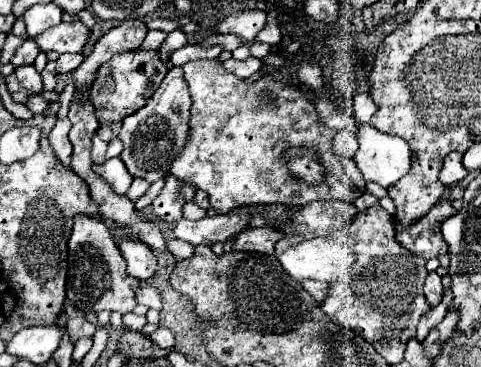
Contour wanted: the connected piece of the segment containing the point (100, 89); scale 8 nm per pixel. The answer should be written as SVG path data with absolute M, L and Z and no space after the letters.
M156 51L120 53L116 57L112 57L108 63L104 63L98 71L96 83L92 85L92 93L90 93L94 113L96 113L96 119L100 121L100 125L110 125L114 121L122 121L124 117L136 113L140 107L144 107L146 101L160 87L166 73L168 73L168 67L158 59Z

